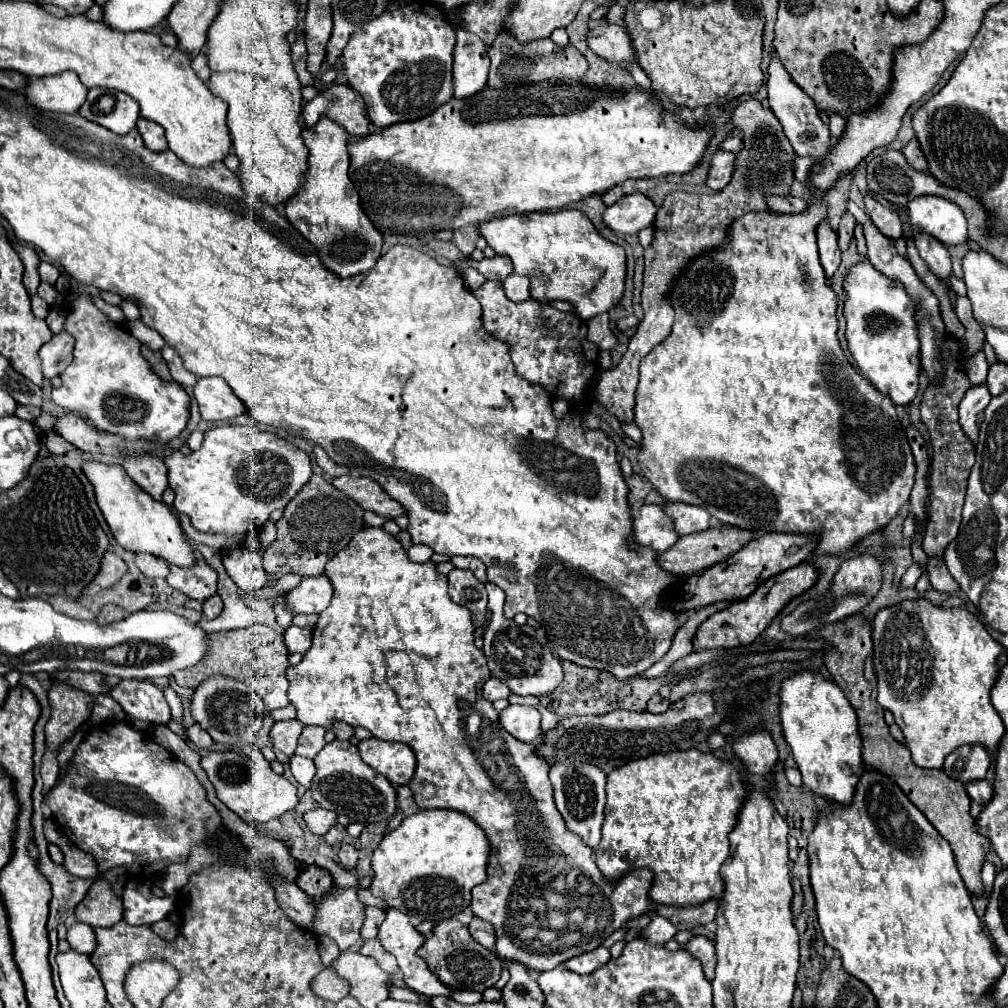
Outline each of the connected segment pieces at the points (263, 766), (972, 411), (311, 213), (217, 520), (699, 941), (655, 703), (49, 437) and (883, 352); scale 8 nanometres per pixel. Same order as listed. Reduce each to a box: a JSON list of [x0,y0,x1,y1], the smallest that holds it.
[[201,749,297,825],[959,385,991,445],[285,117,383,277],[165,425,313,535],[685,937,715,979],[647,693,671,713],[39,429,73,455],[843,261,919,405]]

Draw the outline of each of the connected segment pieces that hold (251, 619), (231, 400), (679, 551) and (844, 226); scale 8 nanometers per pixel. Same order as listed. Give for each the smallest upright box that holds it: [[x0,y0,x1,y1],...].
[[199,571,257,631],[193,377,245,421],[657,525,759,575],[837,213,855,251]]

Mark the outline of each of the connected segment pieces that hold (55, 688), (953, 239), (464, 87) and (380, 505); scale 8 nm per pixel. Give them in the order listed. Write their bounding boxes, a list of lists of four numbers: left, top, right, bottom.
[[45,681,93,749],[907,195,967,245],[453,27,489,99],[333,475,405,519]]

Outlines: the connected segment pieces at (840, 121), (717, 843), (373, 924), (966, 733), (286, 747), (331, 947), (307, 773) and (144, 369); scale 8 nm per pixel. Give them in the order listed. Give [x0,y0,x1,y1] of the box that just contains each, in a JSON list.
[[829,115,845,139],[595,749,747,905],[363,907,385,939],[873,597,1003,769],[269,719,305,757],[319,937,339,965],[291,755,315,787],[53,293,189,443]]

